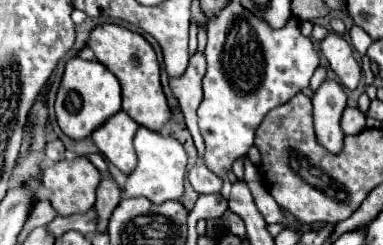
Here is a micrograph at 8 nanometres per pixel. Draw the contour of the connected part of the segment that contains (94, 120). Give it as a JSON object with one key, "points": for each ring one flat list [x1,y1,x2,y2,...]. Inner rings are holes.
{"points":[[74,57,66,63,64,77,56,95,56,121,64,135,70,139,86,139,96,127,100,127,120,109,120,83,102,63,84,61,80,57]]}

